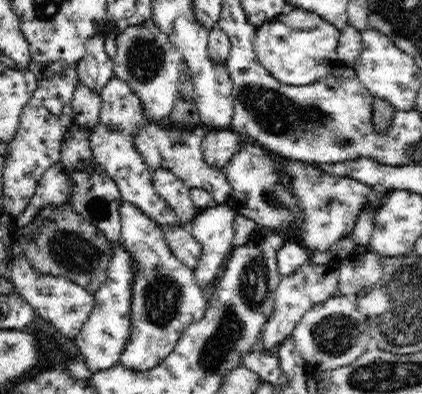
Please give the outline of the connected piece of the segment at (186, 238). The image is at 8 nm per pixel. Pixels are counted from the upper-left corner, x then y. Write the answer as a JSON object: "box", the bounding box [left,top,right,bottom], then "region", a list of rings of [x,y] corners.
{"box":[160,225,202,268],"region":[[[160,225],[167,246],[177,259],[181,260],[187,267],[194,268],[201,259],[202,245],[191,235],[188,227],[171,227]]]}

